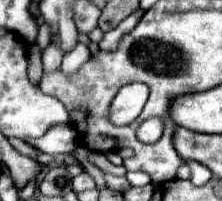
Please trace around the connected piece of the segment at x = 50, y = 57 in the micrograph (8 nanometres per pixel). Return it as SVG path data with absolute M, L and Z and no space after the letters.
M49 44L45 50L43 50L43 70L45 72L51 72L55 68L61 66L61 60L63 60L63 54L61 52L61 44Z

